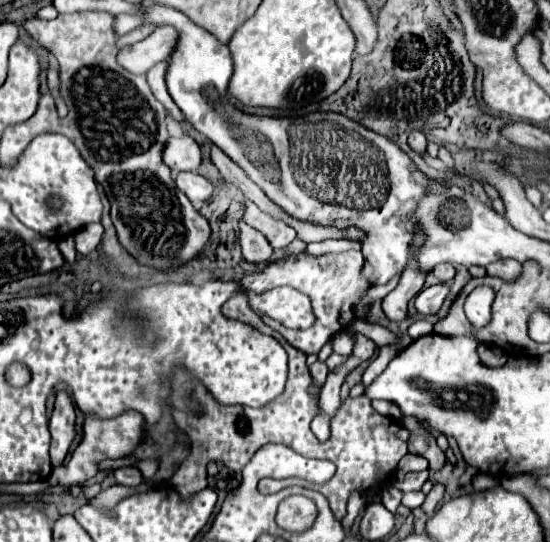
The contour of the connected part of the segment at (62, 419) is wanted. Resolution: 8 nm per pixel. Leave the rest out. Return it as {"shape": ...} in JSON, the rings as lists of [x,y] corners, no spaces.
{"shape":[[[59,392],[49,420],[51,430],[51,464],[61,466],[77,432],[75,432],[75,406],[67,392]]]}

